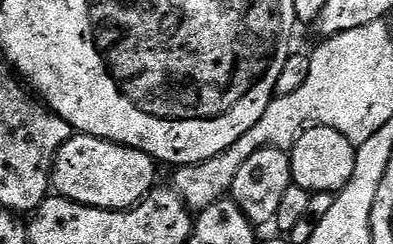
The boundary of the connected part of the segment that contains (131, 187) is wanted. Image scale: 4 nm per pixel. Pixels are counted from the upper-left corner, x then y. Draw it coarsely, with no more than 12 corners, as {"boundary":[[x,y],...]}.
{"boundary":[[74,133],[53,162],[52,190],[128,211],[158,182],[139,149]]}

